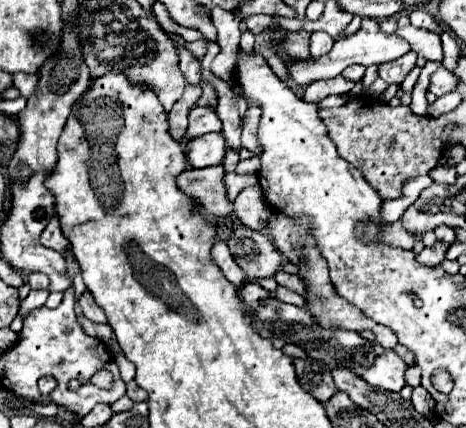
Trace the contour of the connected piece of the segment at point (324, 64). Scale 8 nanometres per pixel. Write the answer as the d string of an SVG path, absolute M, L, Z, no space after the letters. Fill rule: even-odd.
M363 18L363 24L361 28L343 38L343 40L337 40L331 48L329 54L313 60L299 60L299 62L293 62L289 68L287 68L287 74L295 80L295 84L299 86L309 86L311 82L315 80L321 80L321 78L333 78L337 74L341 74L347 66L351 64L363 64L363 66L371 66L371 64L383 64L383 62L391 62L391 60L397 60L401 58L403 54L407 54L411 48L409 48L409 42L403 40L401 36L397 34L385 34L379 30L379 22L377 20L371 20L371 18Z

